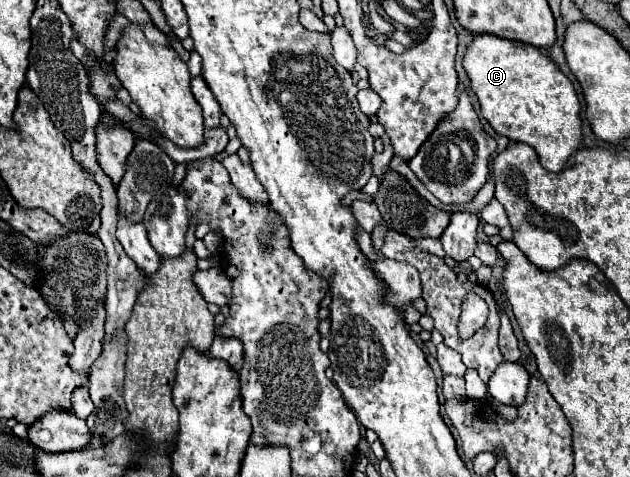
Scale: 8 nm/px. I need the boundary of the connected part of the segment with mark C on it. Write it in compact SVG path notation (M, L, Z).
M475 34L465 50L463 68L469 76L471 90L479 100L481 114L491 124L491 128L497 134L507 136L509 140L529 144L537 152L541 166L545 166L549 172L561 172L569 156L577 150L581 142L581 118L579 118L581 104L573 84L557 68L557 64L549 56L545 56L543 50L531 44L505 40L495 34Z

